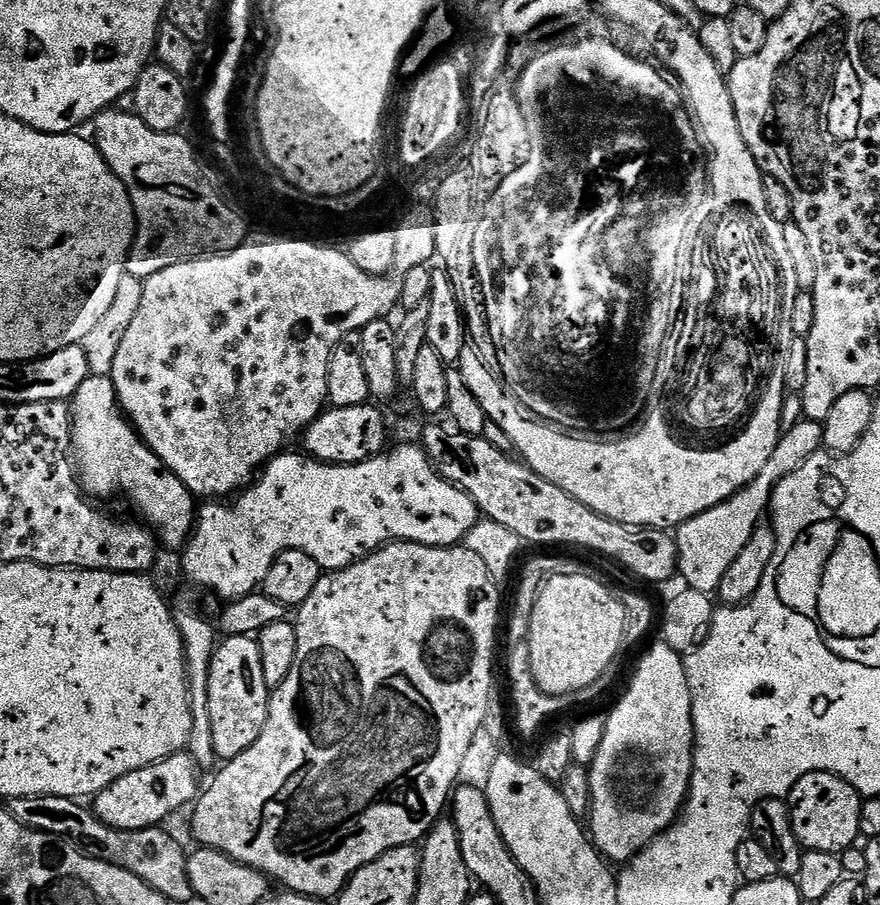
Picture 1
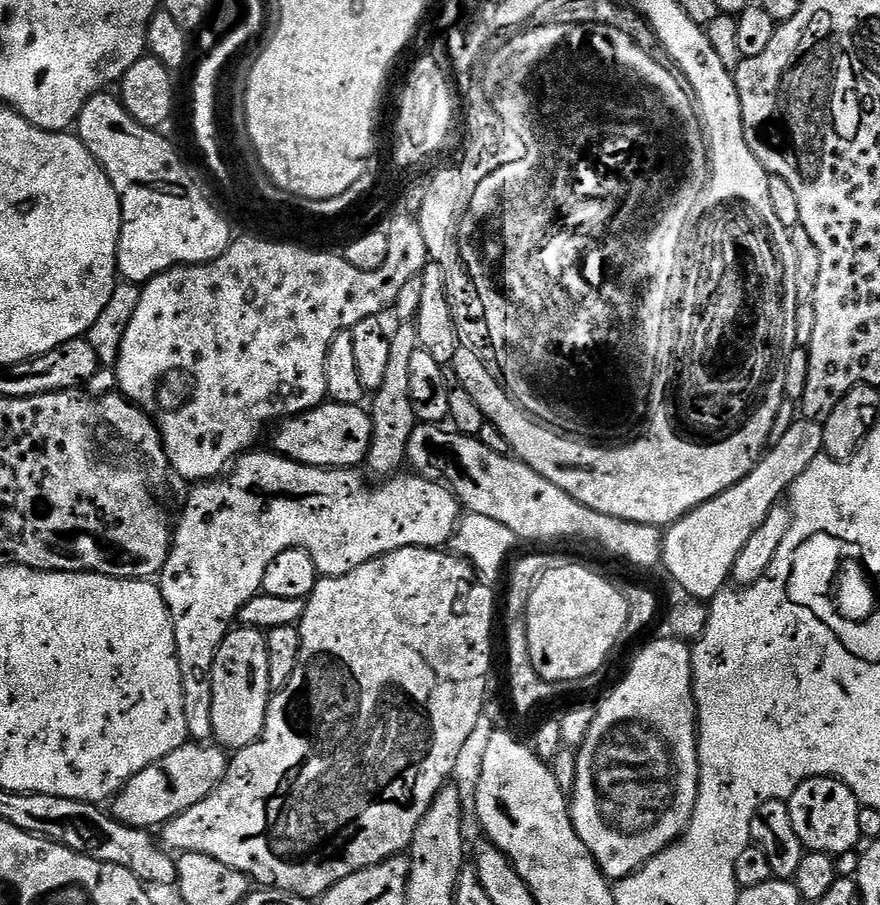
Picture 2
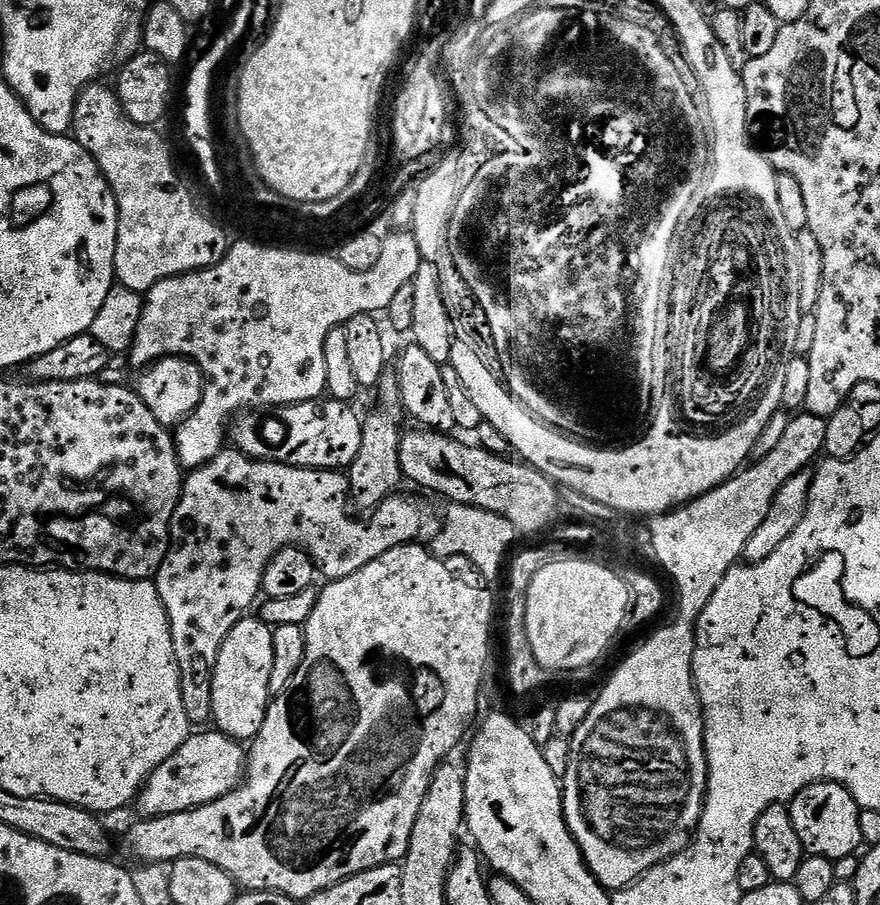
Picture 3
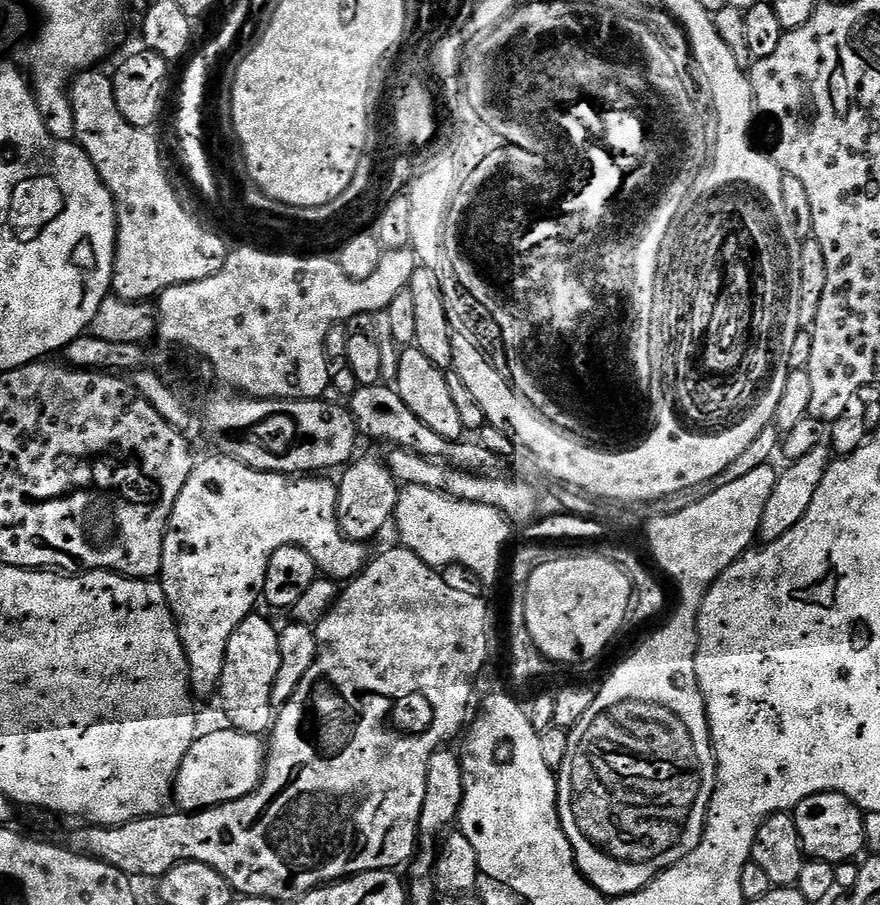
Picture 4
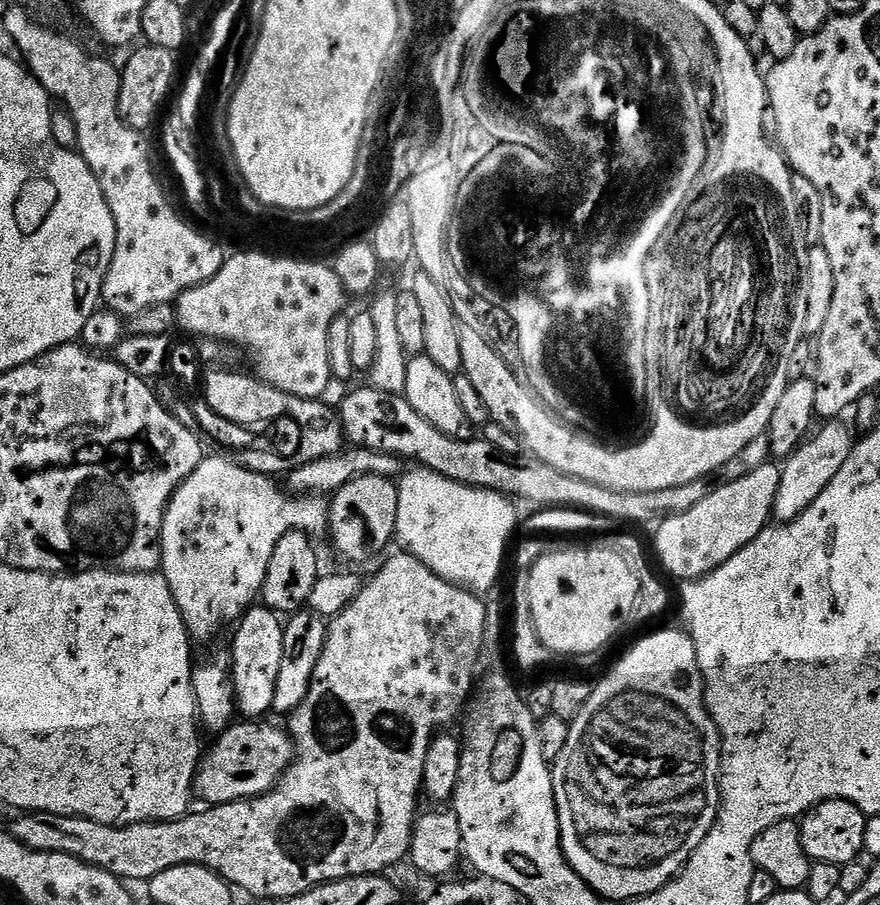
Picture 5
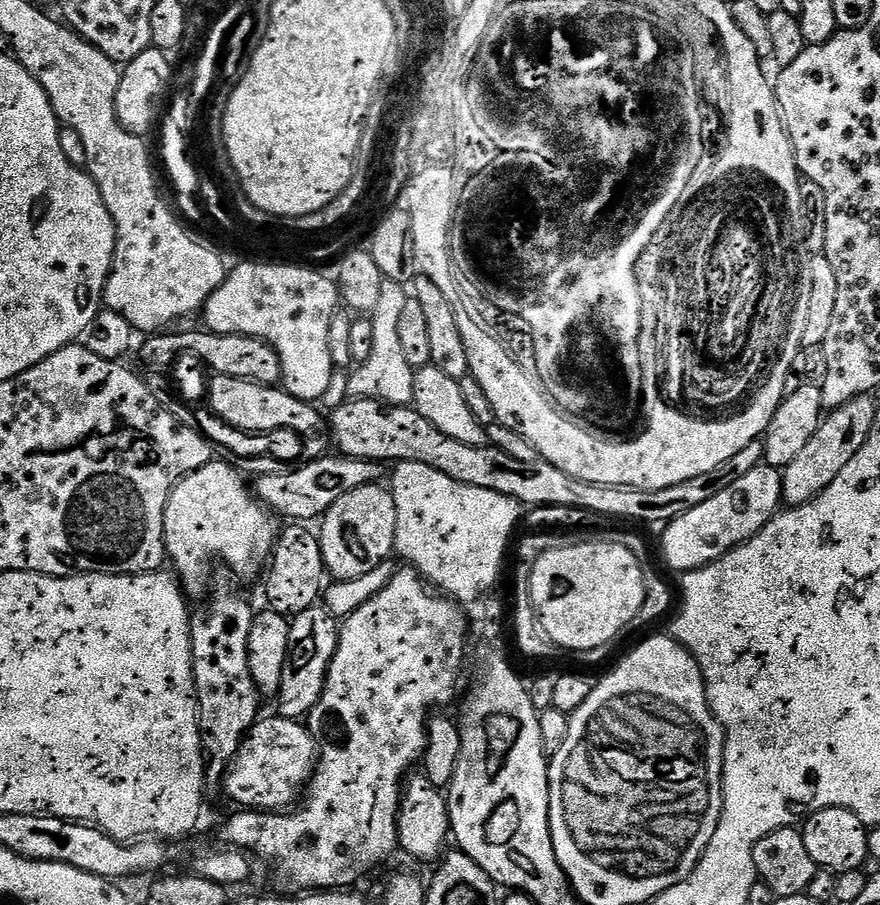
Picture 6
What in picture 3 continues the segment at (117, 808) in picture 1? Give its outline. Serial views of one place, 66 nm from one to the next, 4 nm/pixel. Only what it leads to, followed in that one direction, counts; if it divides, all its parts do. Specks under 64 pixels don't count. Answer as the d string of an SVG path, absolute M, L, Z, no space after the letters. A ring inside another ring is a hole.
M200 730L197 734L189 735L186 742L182 742L182 746L174 754L170 754L170 758L166 758L166 762L162 762L162 766L158 766L155 771L148 776L148 782L140 790L138 797L138 805L140 804L140 816L144 818L151 818L154 816L169 816L170 814L178 814L179 812L189 812L198 806L206 806L210 802L214 802L218 798L222 798L226 794L230 794L234 789L239 788L246 775L246 748L241 741L234 740L230 736L225 736L219 730L211 730L212 732L204 732L208 730Z

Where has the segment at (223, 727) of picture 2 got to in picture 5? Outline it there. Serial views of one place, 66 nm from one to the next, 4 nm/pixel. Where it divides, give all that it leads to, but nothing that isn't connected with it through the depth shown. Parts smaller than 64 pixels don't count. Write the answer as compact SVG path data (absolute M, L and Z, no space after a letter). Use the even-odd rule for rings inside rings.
M253 606L240 617L235 625L236 641L232 644L230 660L234 665L234 679L238 693L238 712L244 718L264 718L272 712L274 686L278 686L278 670L282 667L282 642L284 641L285 621L271 608Z

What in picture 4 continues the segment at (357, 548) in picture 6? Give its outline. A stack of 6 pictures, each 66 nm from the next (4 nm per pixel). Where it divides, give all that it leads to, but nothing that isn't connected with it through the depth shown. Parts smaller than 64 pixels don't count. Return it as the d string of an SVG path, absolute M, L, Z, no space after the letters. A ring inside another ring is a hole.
M356 458L343 469L344 477L338 480L338 522L340 529L350 540L369 542L396 515L396 503L400 497L401 485L392 477L387 463L380 460Z

